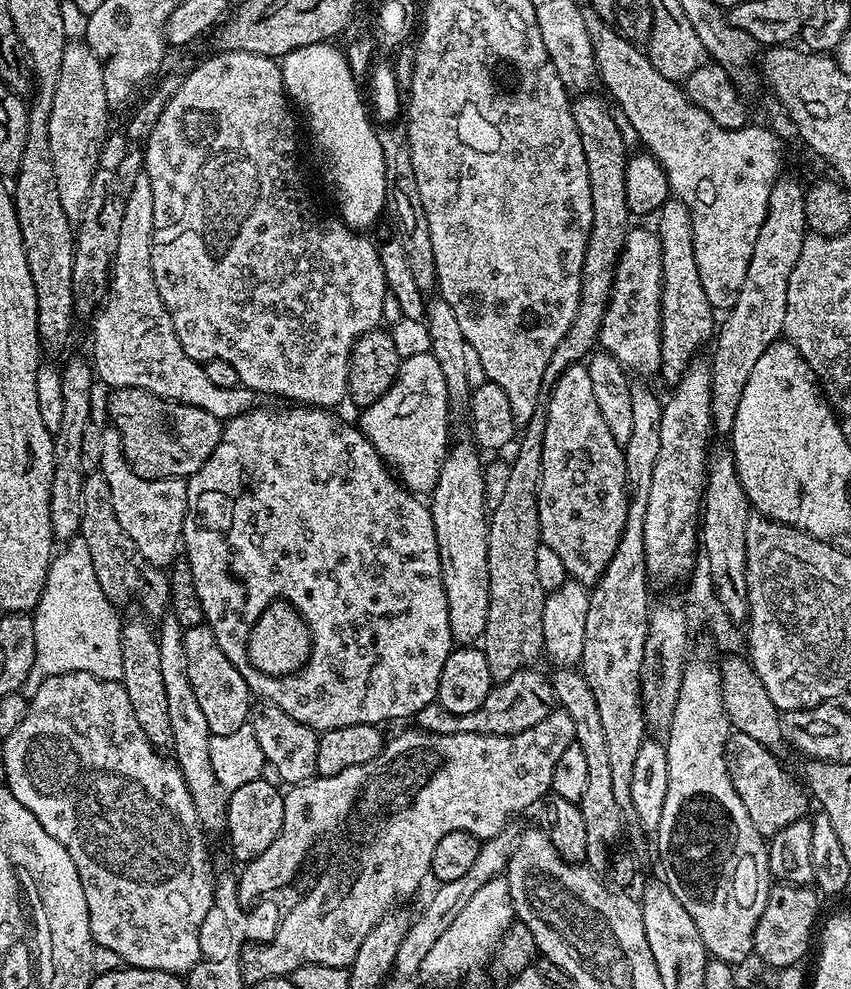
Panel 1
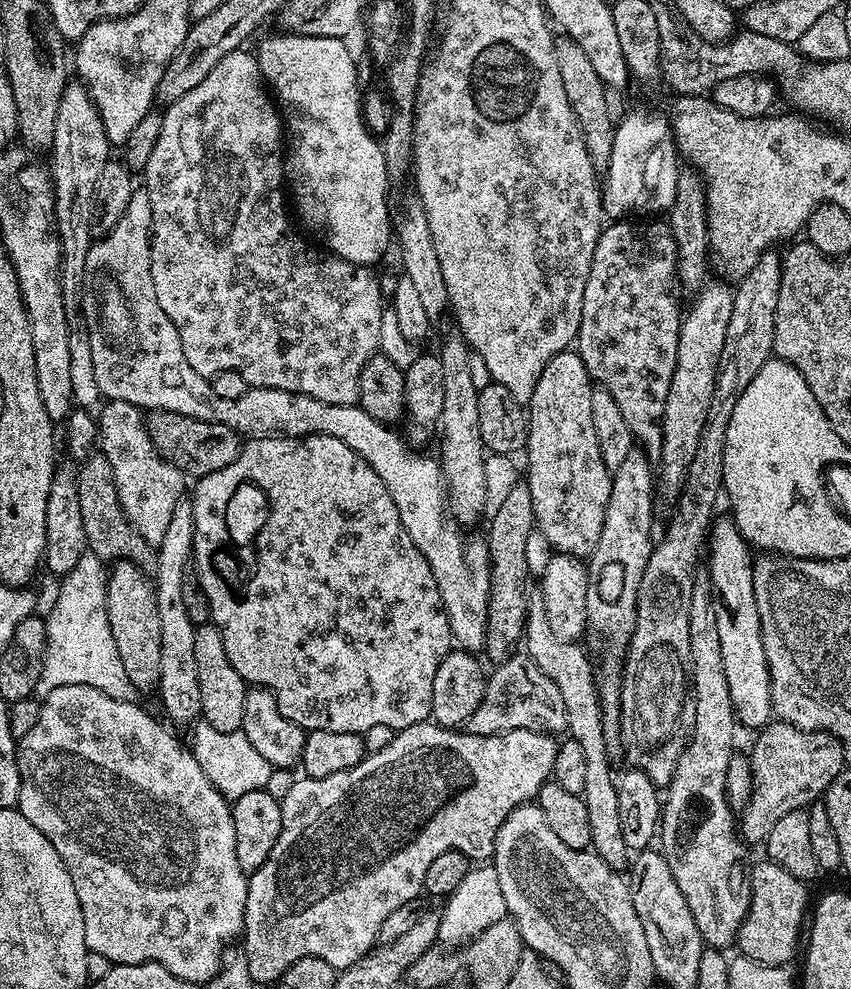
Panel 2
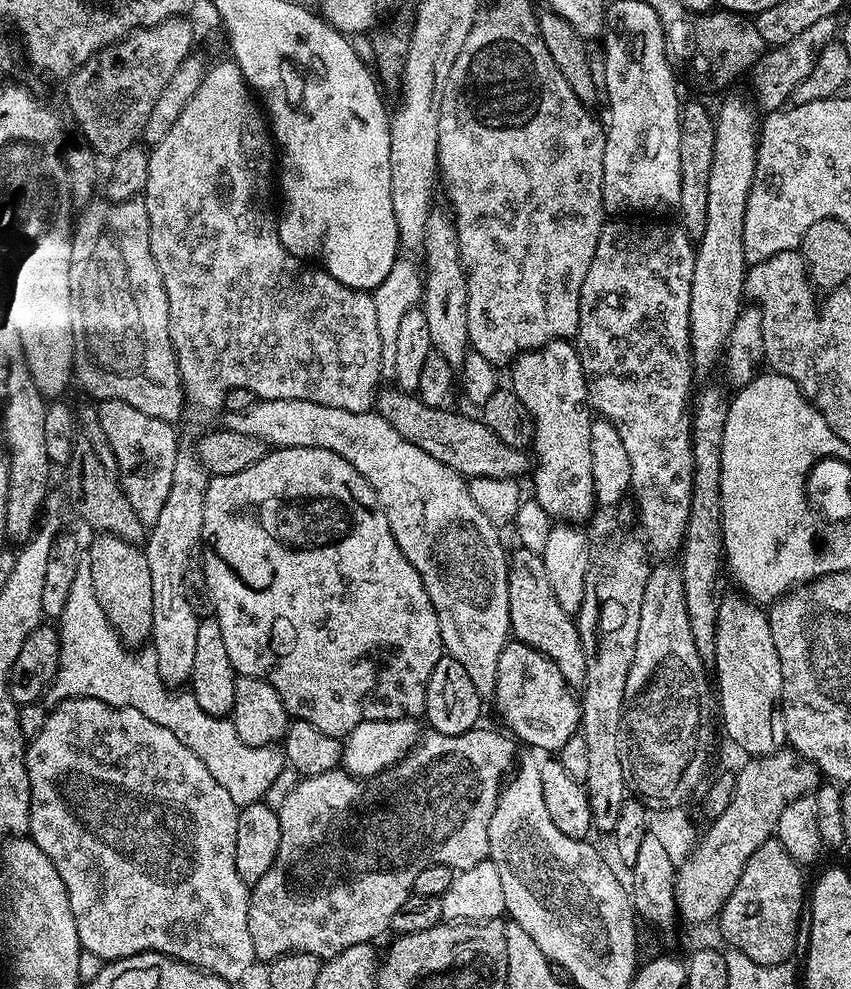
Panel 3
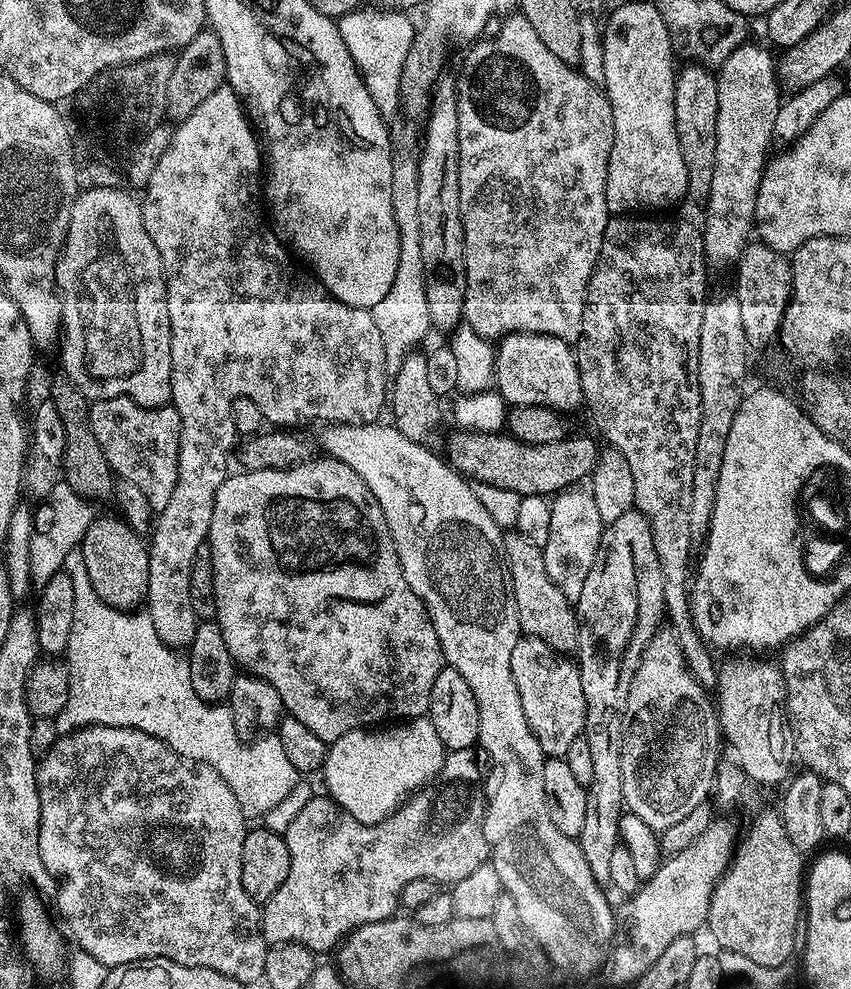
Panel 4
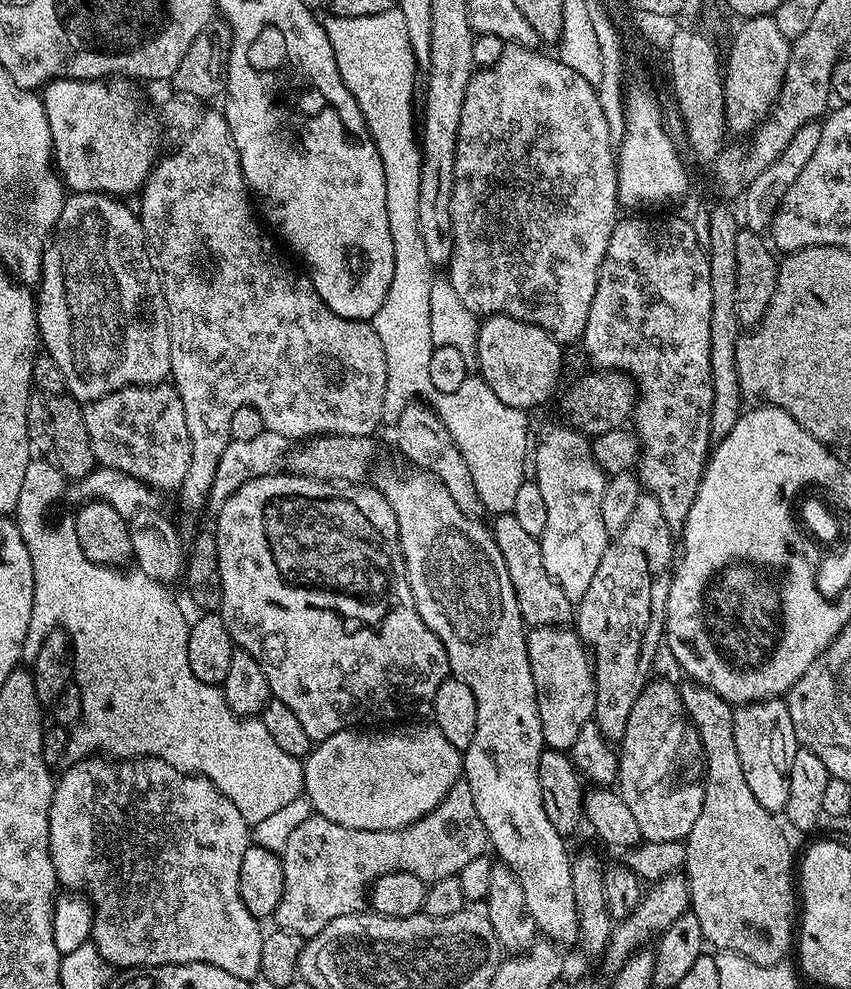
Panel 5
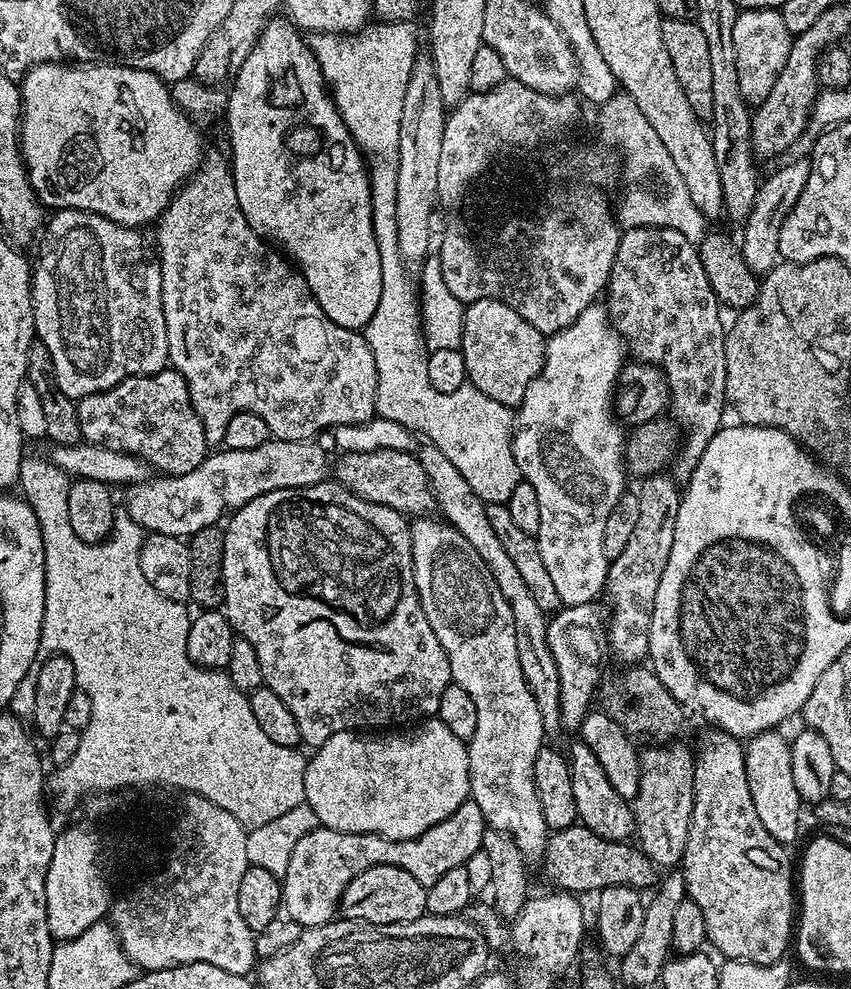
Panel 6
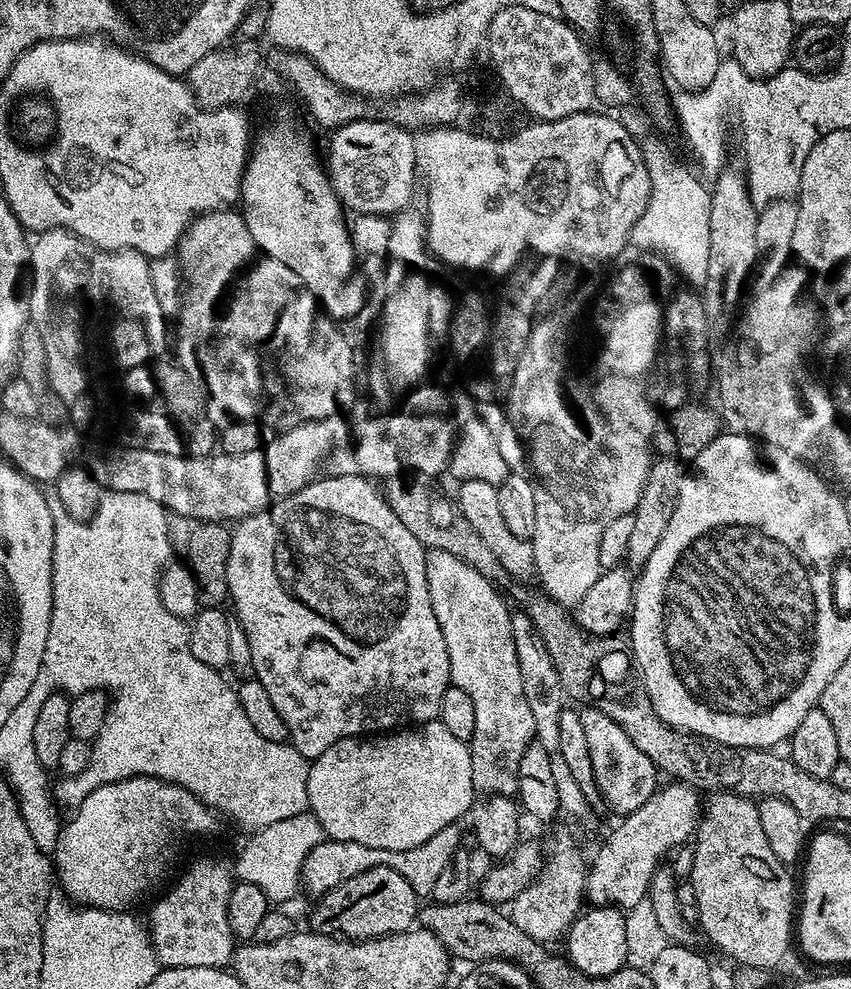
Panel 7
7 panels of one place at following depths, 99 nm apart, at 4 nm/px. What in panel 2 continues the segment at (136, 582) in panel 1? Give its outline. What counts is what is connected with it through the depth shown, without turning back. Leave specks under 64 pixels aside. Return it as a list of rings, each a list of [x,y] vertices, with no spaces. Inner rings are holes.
[[[102,454],[87,456],[79,465],[76,477],[78,502],[82,505],[82,530],[86,530],[88,551],[105,562],[129,560],[143,572],[155,573],[156,554],[153,545],[148,544],[126,518],[118,502],[118,490],[114,486],[114,470],[110,470],[110,462],[106,462]]]

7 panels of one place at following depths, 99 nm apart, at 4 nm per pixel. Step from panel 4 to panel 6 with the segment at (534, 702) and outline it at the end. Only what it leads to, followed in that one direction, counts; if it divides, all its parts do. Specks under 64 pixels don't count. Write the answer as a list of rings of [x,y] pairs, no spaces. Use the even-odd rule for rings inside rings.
[[[593,602],[582,606],[564,606],[549,619],[546,630],[546,642],[550,646],[550,654],[554,654],[554,666],[558,666],[558,682],[560,683],[560,727],[561,729],[579,729],[580,724],[593,711],[592,699],[596,696],[596,687],[600,684],[600,667],[606,656],[606,616],[600,613],[599,603]]]

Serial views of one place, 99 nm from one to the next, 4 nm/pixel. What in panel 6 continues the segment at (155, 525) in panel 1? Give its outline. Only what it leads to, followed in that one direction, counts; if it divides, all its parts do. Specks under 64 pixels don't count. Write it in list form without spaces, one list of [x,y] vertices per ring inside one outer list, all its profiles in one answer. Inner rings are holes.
[[[171,366],[152,376],[128,376],[110,390],[77,400],[76,409],[80,434],[87,443],[137,456],[157,473],[190,474],[209,455],[210,445],[190,402],[190,390]]]

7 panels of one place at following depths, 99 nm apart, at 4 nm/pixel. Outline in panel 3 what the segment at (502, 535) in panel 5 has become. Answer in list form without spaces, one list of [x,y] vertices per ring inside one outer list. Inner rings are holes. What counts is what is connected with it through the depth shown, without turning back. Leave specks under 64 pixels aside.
[[[513,547],[508,557],[508,597],[510,598],[511,635],[538,650],[562,673],[562,678],[573,690],[583,689],[586,678],[586,650],[573,613],[558,606],[554,590],[550,590],[550,578],[546,578],[546,562],[541,553]]]

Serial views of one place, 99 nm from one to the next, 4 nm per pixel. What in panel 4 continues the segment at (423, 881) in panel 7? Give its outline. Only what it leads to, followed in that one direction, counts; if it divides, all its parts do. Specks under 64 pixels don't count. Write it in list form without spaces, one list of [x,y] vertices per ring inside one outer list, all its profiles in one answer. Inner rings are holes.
[[[472,750],[448,752],[440,767],[440,773],[429,784],[425,784],[423,788],[413,792],[399,808],[395,808],[386,819],[380,820],[377,824],[359,824],[349,812],[343,812],[333,800],[329,800],[327,795],[313,795],[312,800],[306,802],[306,806],[302,806],[298,818],[294,818],[294,822],[290,822],[290,826],[282,834],[286,846],[290,850],[290,872],[286,874],[286,880],[282,882],[282,886],[278,886],[278,890],[274,890],[271,898],[262,905],[260,913],[260,929],[264,931],[264,938],[269,945],[294,942],[306,946],[312,952],[323,954],[327,948],[333,947],[332,949],[335,949],[344,937],[355,928],[361,928],[364,924],[370,922],[395,917],[400,903],[400,890],[402,886],[406,886],[406,882],[414,882],[414,878],[427,878],[436,881],[437,885],[451,886],[457,884],[462,878],[466,878],[466,874],[470,874],[478,866],[489,863],[488,843],[484,833],[484,806],[486,803],[484,789],[480,786],[472,788],[472,784],[477,783],[476,785],[479,785],[482,780],[482,768],[480,772],[479,766],[476,765],[476,754]]]

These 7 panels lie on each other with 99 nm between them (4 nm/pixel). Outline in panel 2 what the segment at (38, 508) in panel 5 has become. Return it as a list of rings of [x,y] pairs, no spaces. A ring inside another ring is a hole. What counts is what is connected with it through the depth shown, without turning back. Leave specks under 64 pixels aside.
[[[86,551],[82,554],[82,558],[78,558],[78,566],[74,566],[74,570],[70,570],[70,574],[63,577],[59,581],[60,593],[56,596],[56,601],[52,604],[52,609],[46,612],[46,650],[44,651],[44,665],[42,666],[42,674],[36,683],[35,699],[44,701],[50,694],[50,690],[54,690],[58,686],[78,686],[85,684],[86,686],[94,686],[94,690],[102,690],[102,694],[110,694],[110,698],[118,698],[119,700],[135,701],[138,696],[138,689],[132,685],[130,678],[126,678],[126,669],[122,666],[122,658],[118,658],[118,646],[114,646],[114,634],[110,634],[110,622],[106,614],[106,606],[104,605],[104,595],[106,594],[106,586],[108,585],[108,572],[106,571],[105,561],[99,560],[94,553]],[[203,722],[197,723],[191,732],[190,747],[194,758],[198,766],[202,766],[206,778],[210,778],[210,782],[223,794],[225,800],[231,802],[242,798],[242,794],[250,794],[250,790],[269,787],[268,783],[274,775],[272,764],[266,762],[266,758],[262,758],[262,754],[258,754],[254,746],[250,746],[243,732],[214,730],[214,726]]]

